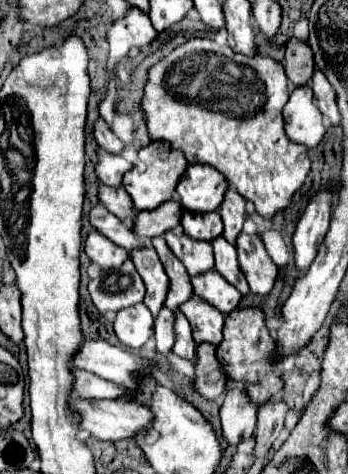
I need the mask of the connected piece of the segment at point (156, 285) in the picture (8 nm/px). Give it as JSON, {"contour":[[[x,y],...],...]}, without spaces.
{"contour":[[[147,246],[143,250],[135,250],[135,254],[131,254],[131,260],[135,262],[135,266],[147,286],[145,306],[151,310],[153,316],[157,316],[159,310],[163,308],[165,296],[169,292],[169,276],[165,274],[163,264],[161,264],[153,246]]]}

